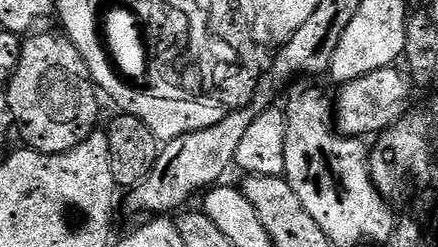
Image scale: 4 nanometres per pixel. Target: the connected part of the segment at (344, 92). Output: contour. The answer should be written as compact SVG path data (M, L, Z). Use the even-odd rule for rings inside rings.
M385 67L376 73L362 75L337 88L338 100L332 103L332 123L339 135L347 137L377 136L397 122L408 111L406 83L394 67Z

